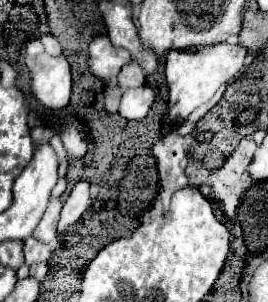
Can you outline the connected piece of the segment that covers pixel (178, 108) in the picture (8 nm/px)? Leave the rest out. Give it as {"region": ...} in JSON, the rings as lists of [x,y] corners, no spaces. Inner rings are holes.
{"region":[[[216,43],[202,47],[194,53],[170,51],[166,57],[166,83],[170,89],[168,101],[168,117],[174,123],[182,123],[194,109],[204,105],[214,97],[222,83],[228,83],[236,77],[236,73],[244,67],[248,51],[238,43]]]}

